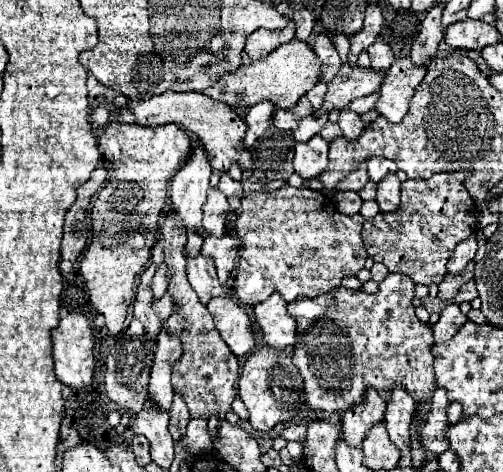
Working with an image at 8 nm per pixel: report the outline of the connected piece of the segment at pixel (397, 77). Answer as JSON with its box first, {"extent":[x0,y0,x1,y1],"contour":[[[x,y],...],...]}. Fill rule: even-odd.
{"extent":[376,58,426,122],"contour":[[[410,58],[394,60],[392,68],[386,72],[380,86],[380,98],[376,100],[376,110],[390,122],[402,122],[408,112],[410,98],[416,86],[422,82],[426,68],[416,68]]]}

